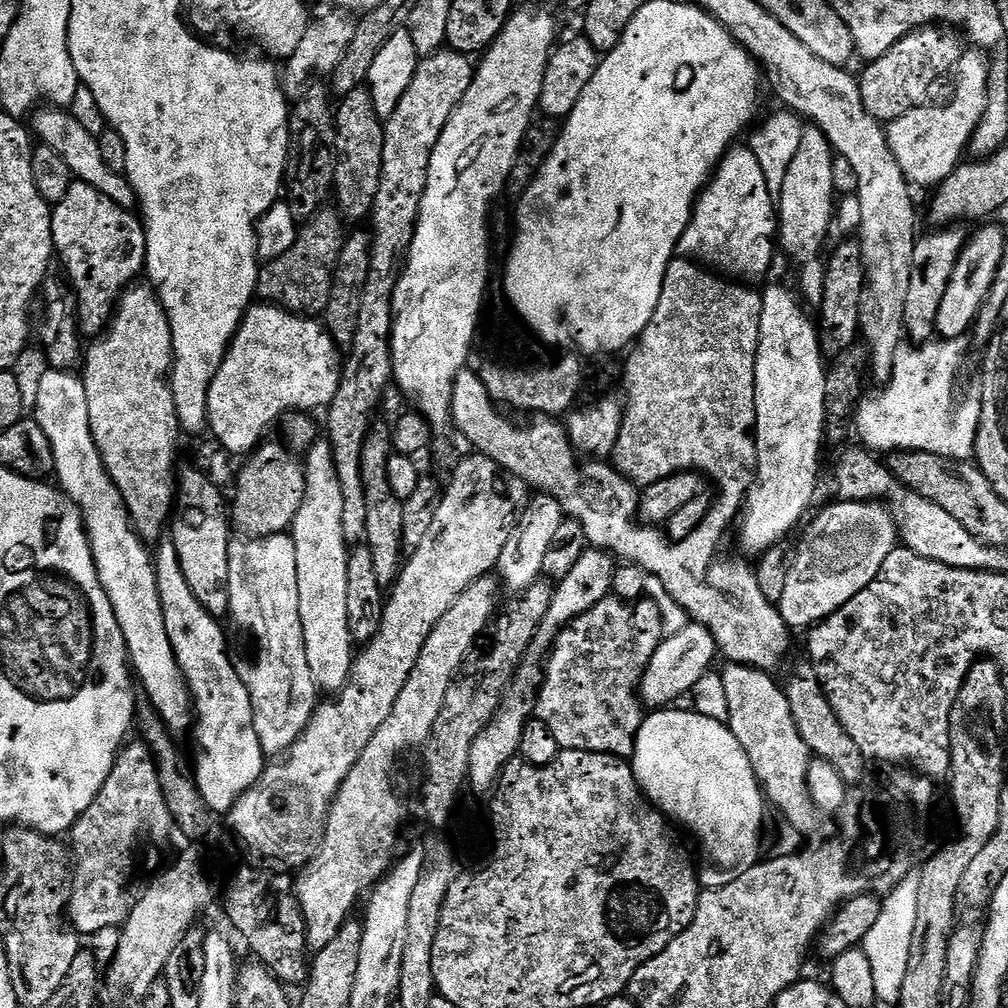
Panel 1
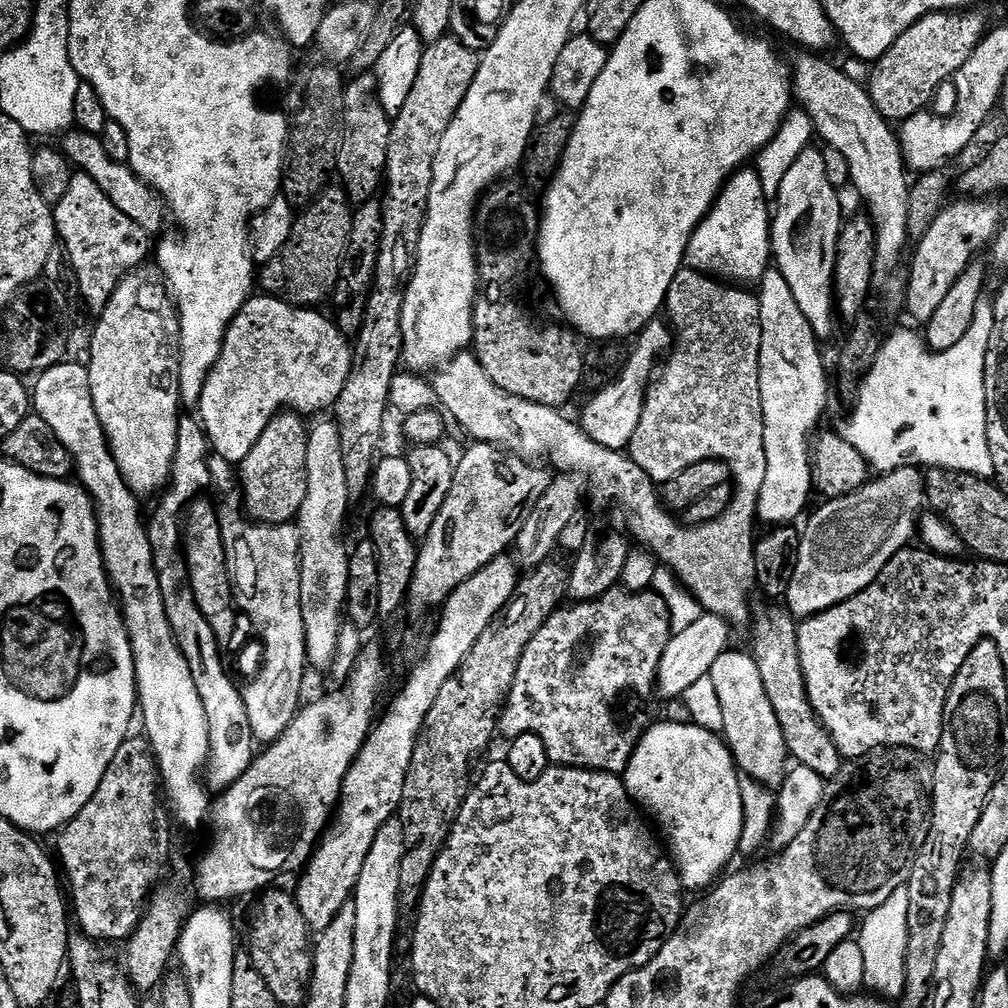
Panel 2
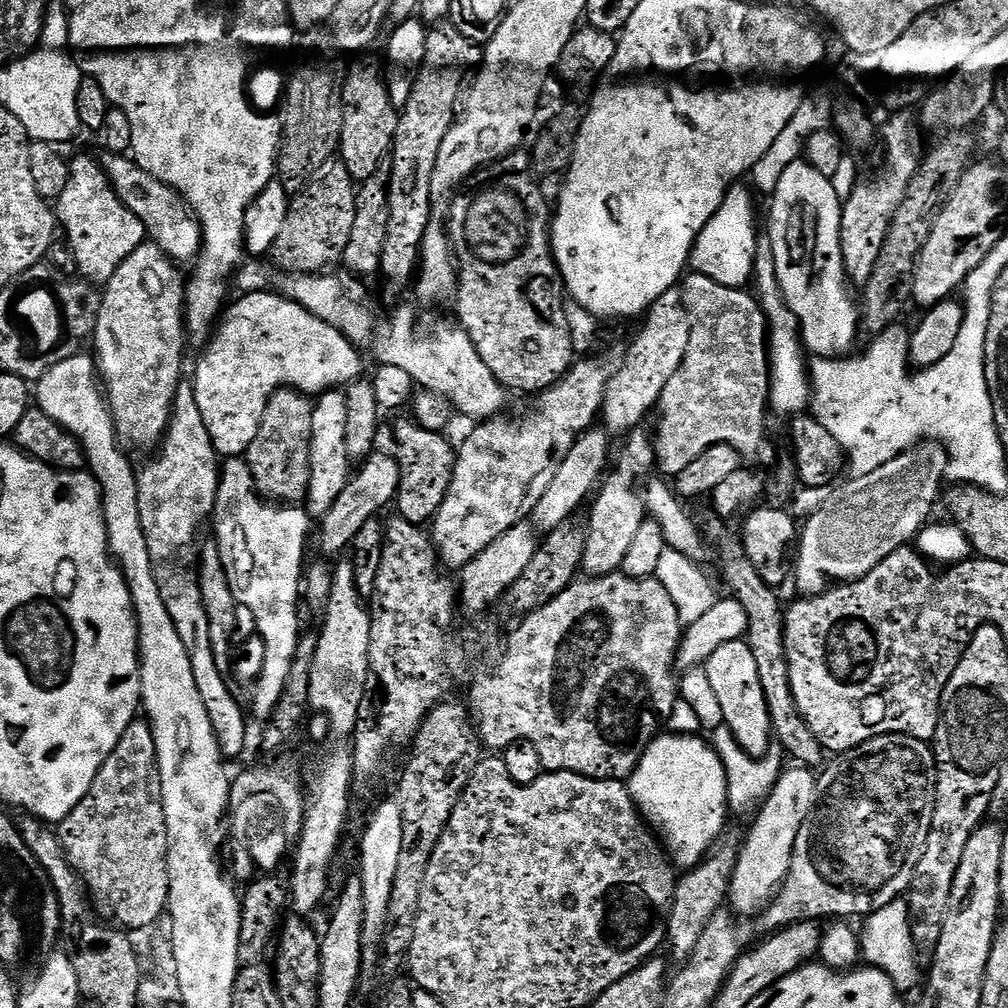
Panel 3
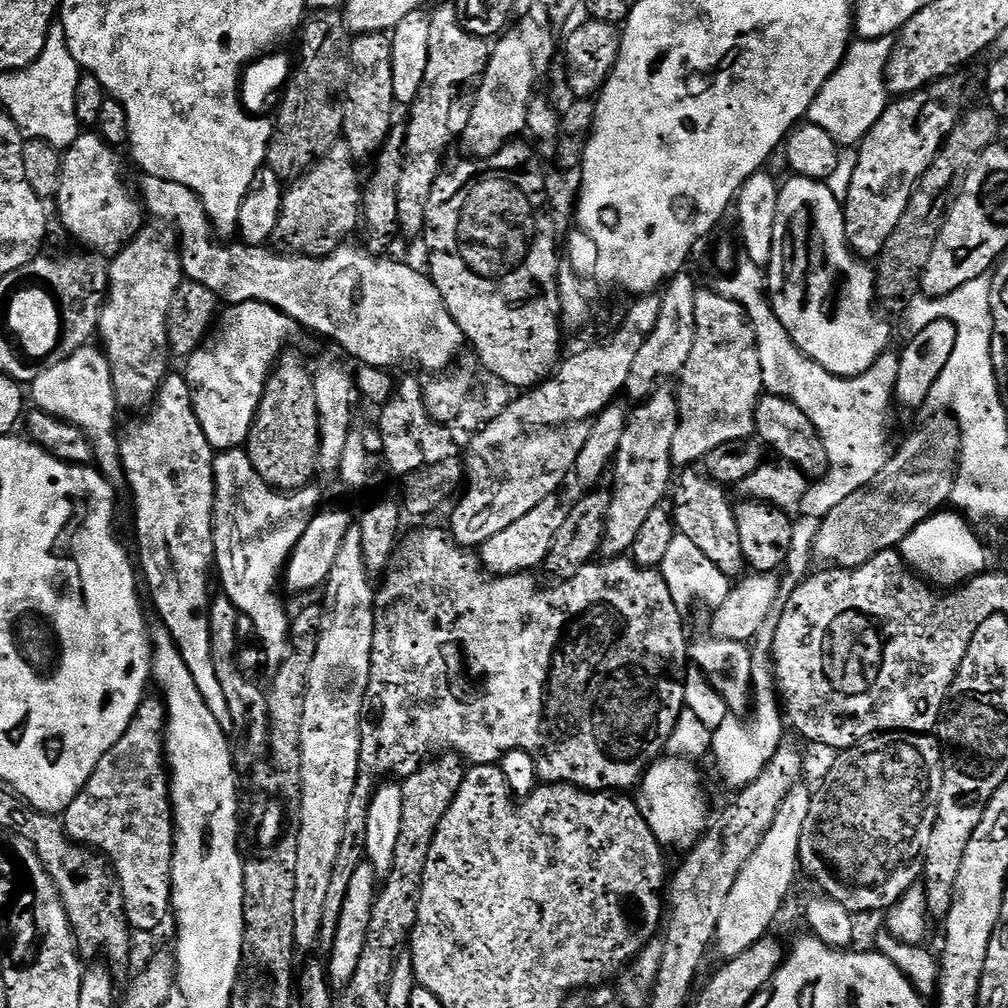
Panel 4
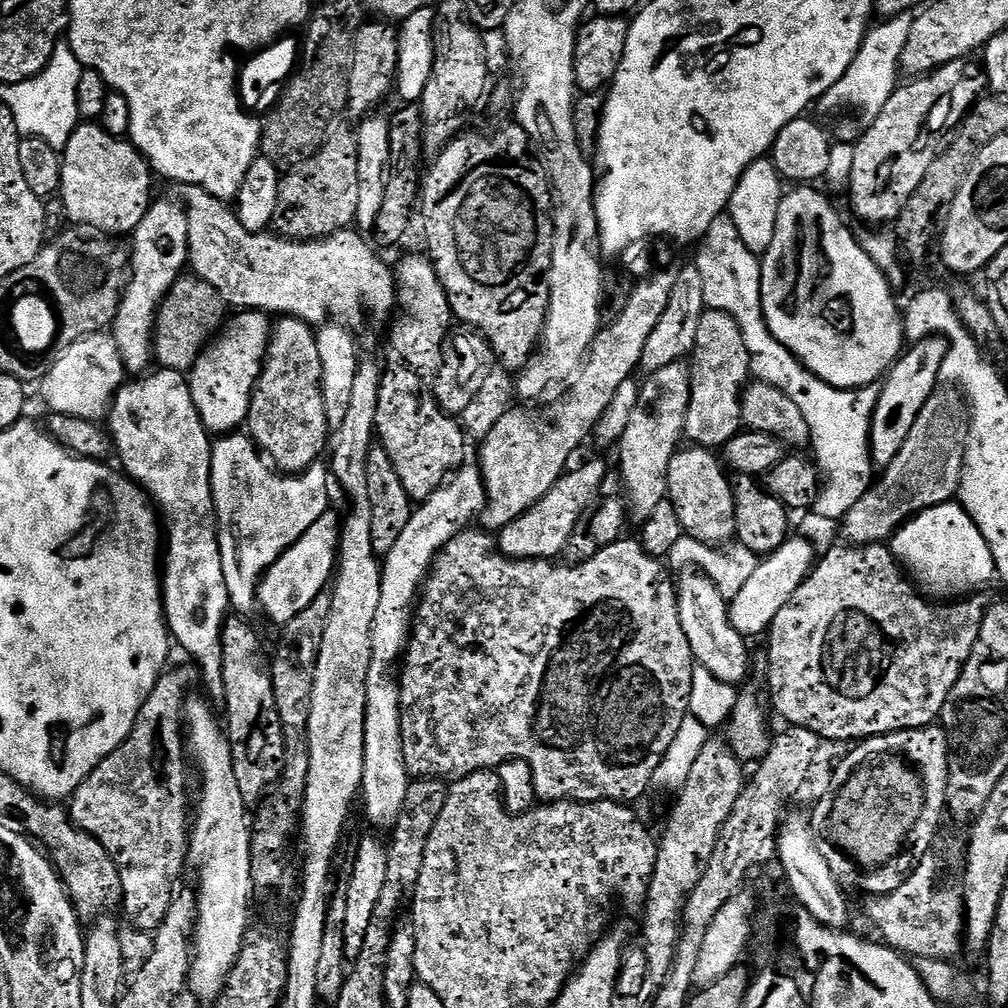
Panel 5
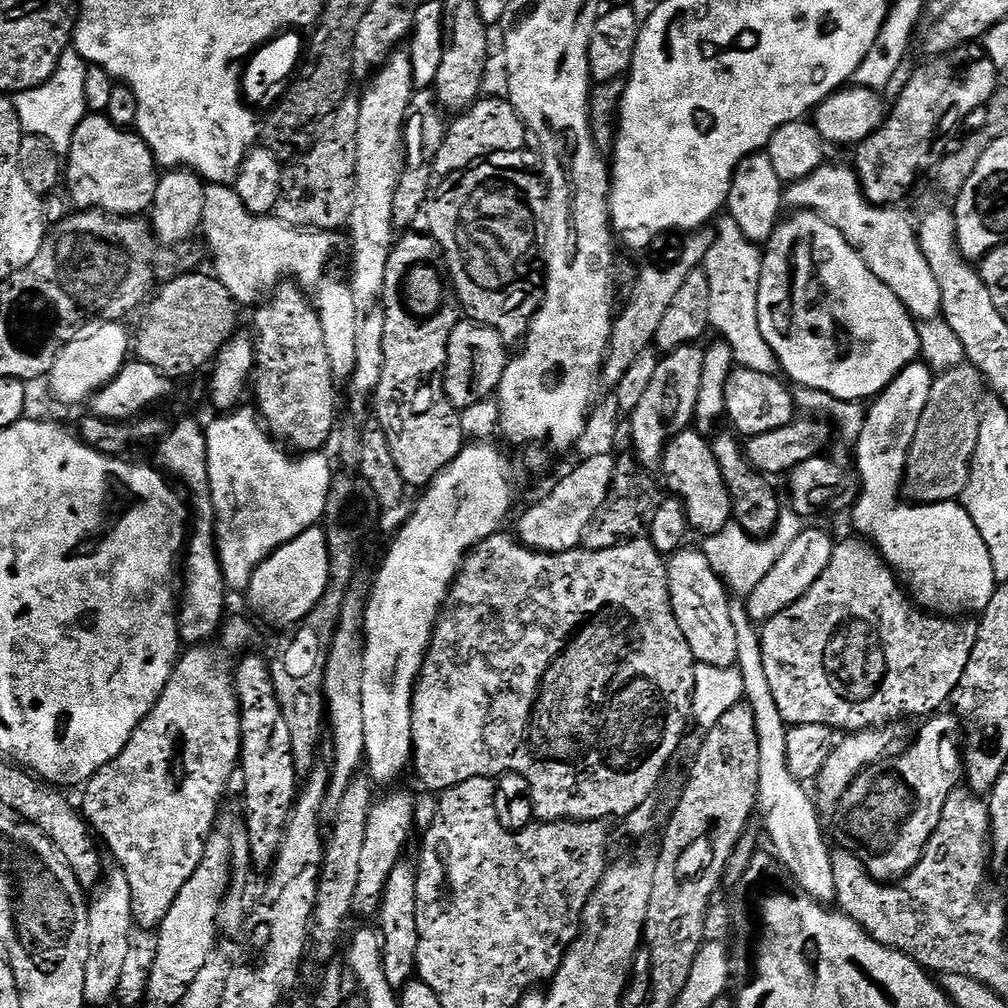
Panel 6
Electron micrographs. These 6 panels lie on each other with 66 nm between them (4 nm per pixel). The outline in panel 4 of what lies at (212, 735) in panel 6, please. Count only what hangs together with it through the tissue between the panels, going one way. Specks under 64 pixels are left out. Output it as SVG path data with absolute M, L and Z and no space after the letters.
M146 698L142 701L130 726L126 726L126 734L122 734L118 742L114 742L112 751L102 754L84 789L62 813L68 837L75 844L83 844L84 847L103 854L111 862L122 886L128 923L137 933L154 931L164 919L169 919L172 907L172 855L176 830L172 823L170 773L164 750L165 727L163 700Z

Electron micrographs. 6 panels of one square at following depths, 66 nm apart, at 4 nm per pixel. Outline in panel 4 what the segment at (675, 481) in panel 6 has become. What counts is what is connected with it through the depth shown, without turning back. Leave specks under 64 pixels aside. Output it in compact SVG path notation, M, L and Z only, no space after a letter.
M692 466L685 467L679 473L676 492L676 508L674 507L674 523L679 535L690 538L718 570L722 570L729 578L740 578L745 575L746 565L742 554L742 542L738 542L738 522L736 508L728 501L725 485L713 480L707 472Z

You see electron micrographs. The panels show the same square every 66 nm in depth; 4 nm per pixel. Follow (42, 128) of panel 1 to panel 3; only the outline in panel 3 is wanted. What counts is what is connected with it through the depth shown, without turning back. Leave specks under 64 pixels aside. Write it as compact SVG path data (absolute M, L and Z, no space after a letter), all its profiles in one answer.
M101 151L98 159L126 210L130 210L130 214L134 214L138 222L142 222L147 239L158 245L177 265L191 265L200 255L202 237L200 221L192 213L188 203L170 186L166 186L166 182L158 182L154 174L142 170L142 166L138 166L131 155L116 156L113 152Z

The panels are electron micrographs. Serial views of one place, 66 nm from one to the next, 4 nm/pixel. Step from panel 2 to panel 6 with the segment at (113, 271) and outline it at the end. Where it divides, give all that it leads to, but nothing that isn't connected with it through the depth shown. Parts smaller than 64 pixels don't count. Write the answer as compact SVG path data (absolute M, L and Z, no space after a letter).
M104 114L85 115L74 130L72 145L66 153L66 192L77 209L109 212L112 216L139 217L152 207L157 179L156 160L148 149L148 143L135 131L114 126L114 122L110 122Z

